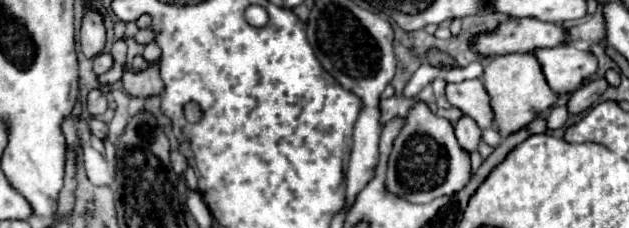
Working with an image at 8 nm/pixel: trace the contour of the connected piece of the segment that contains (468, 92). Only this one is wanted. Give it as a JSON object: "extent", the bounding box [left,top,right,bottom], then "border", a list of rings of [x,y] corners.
{"extent":[447,80,495,130],"border":[[[463,80],[447,86],[447,100],[463,114],[471,116],[481,130],[495,126],[491,98],[481,80]]]}

